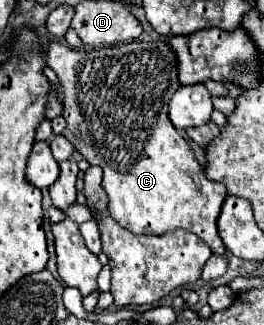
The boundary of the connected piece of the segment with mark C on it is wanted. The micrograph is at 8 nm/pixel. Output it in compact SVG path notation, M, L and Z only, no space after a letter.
M133 41L133 43L127 43L127 45L115 45L115 47L105 47L105 49L69 49L67 45L61 45L61 43L51 43L49 45L49 51L47 51L47 65L57 73L59 81L63 83L65 87L65 103L63 103L63 117L67 119L67 127L63 131L63 135L71 137L71 141L75 143L75 149L91 163L91 165L99 165L103 169L103 187L109 195L109 211L113 215L115 221L119 221L123 227L127 227L129 231L133 233L165 233L165 231L171 231L171 229L187 229L191 233L195 233L197 237L201 237L211 249L213 253L225 253L225 245L221 241L221 237L217 235L217 217L219 217L219 211L221 211L221 205L227 197L227 189L225 185L221 183L213 183L205 177L205 171L201 169L199 161L195 159L195 153L193 149L189 147L189 143L177 133L177 129L173 127L173 123L169 121L169 97L173 97L173 93L181 87L179 83L179 77L177 77L177 57L171 49L171 45L167 41Z

